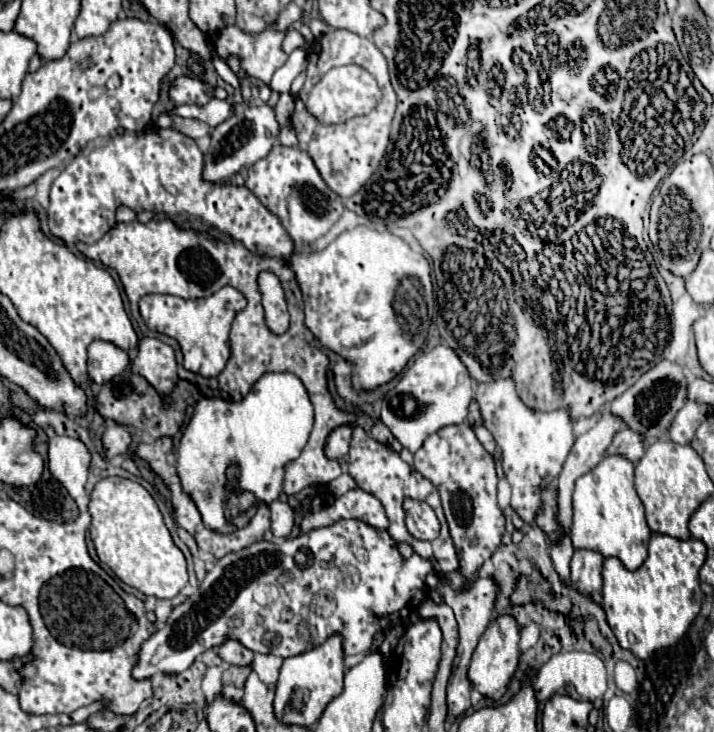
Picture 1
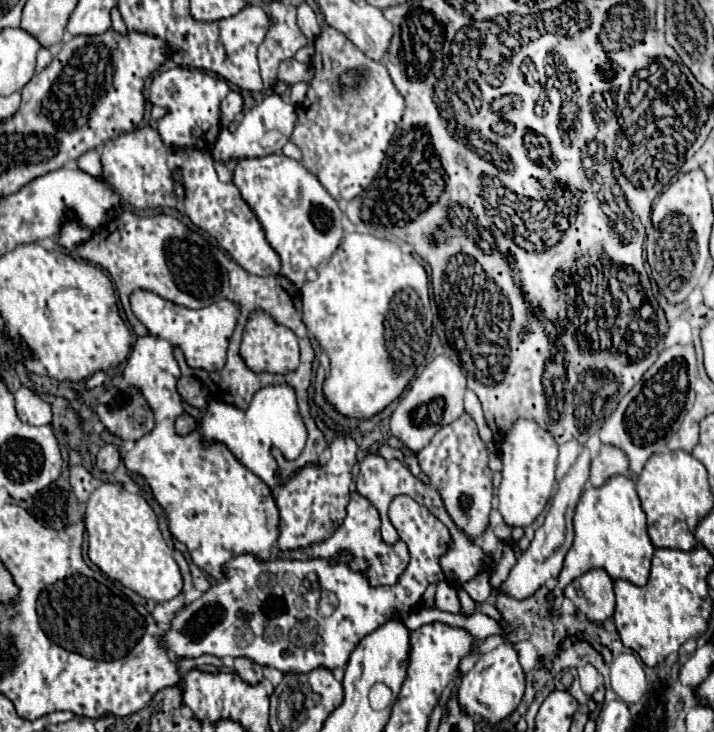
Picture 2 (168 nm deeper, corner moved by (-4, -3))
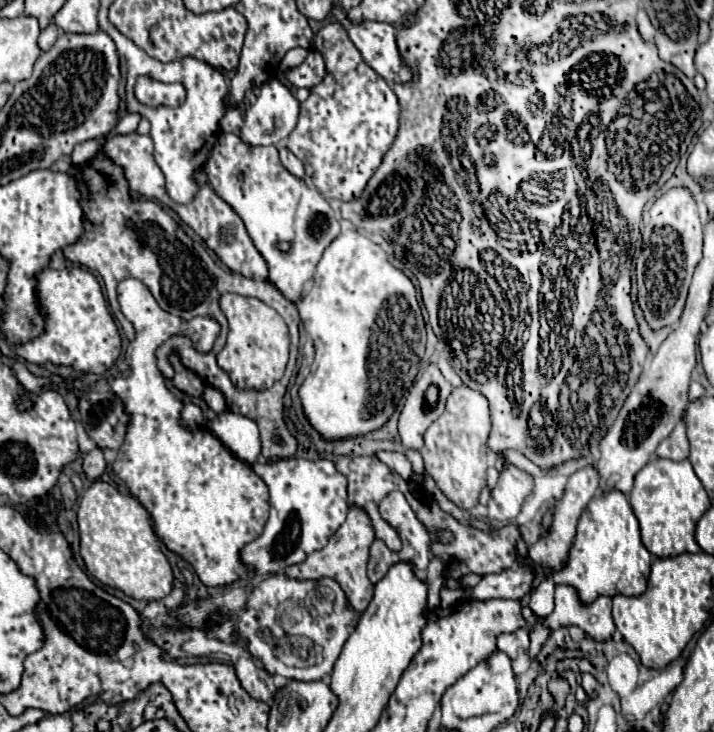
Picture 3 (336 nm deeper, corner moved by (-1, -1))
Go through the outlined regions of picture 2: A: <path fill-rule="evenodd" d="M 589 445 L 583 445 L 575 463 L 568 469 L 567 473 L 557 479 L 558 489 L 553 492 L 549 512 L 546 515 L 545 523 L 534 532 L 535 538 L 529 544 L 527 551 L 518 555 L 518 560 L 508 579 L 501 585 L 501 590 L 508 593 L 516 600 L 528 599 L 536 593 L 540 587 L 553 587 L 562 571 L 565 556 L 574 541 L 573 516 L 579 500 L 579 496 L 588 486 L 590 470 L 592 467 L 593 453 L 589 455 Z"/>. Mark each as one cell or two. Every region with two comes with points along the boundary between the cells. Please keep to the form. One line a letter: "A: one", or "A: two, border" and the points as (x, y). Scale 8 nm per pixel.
A: one

